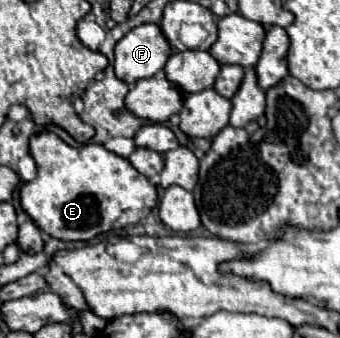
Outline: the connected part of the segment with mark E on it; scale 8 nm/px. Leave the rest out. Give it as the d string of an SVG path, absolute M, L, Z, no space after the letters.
M43 131L31 137L29 153L37 163L37 177L21 185L21 191L19 191L21 207L41 231L45 231L55 239L89 241L111 229L123 229L127 225L135 225L141 219L145 219L157 203L155 185L145 175L141 175L125 157L119 157L107 151L103 145L87 143L75 149L65 141L61 141L55 133Z

